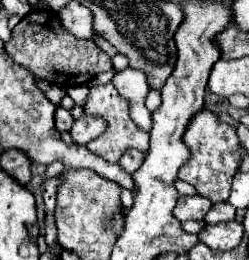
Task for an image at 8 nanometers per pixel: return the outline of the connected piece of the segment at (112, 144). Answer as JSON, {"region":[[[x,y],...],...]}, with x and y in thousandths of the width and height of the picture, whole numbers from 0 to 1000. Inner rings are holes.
{"region":[[[454,319],[365,335],[365,358],[357,358],[349,396],[341,396],[341,435],[357,435],[357,442],[406,442],[438,473],[430,504],[406,527],[390,527],[390,535],[357,542],[357,558],[341,558],[349,573],[373,573],[373,588],[390,588],[390,604],[422,604],[422,619],[470,627],[478,604],[510,573],[550,573],[566,588],[590,588],[590,573],[598,573],[598,512],[566,504],[550,481],[526,481],[526,458],[518,458],[518,388],[494,365],[478,365],[478,350],[462,342]]]}

